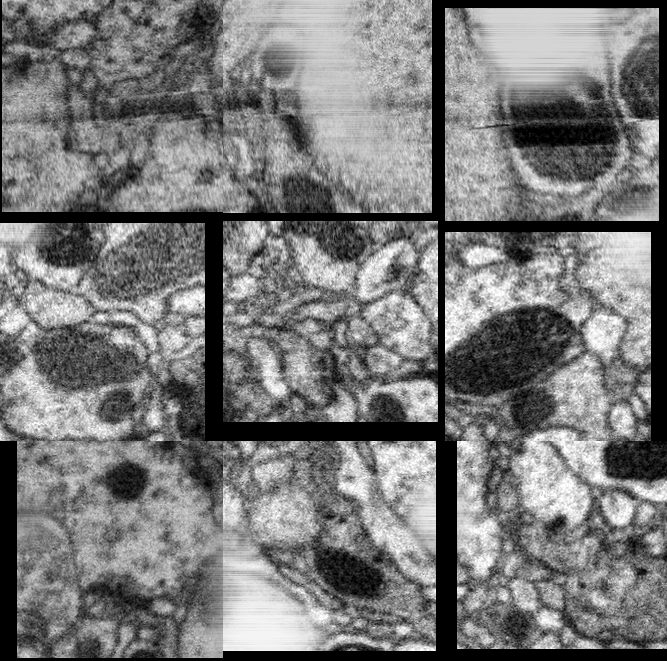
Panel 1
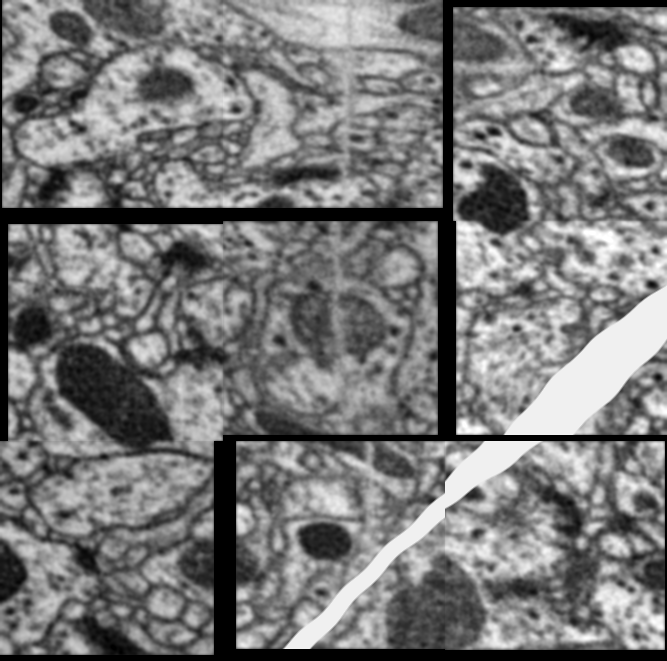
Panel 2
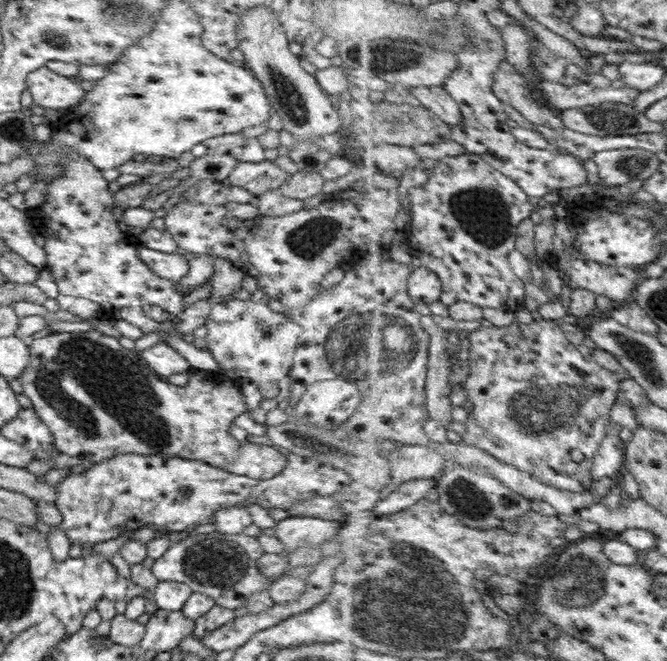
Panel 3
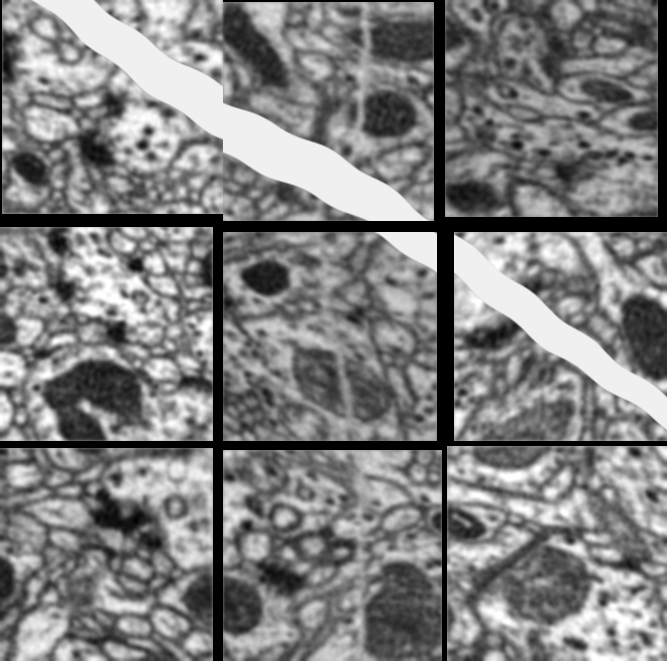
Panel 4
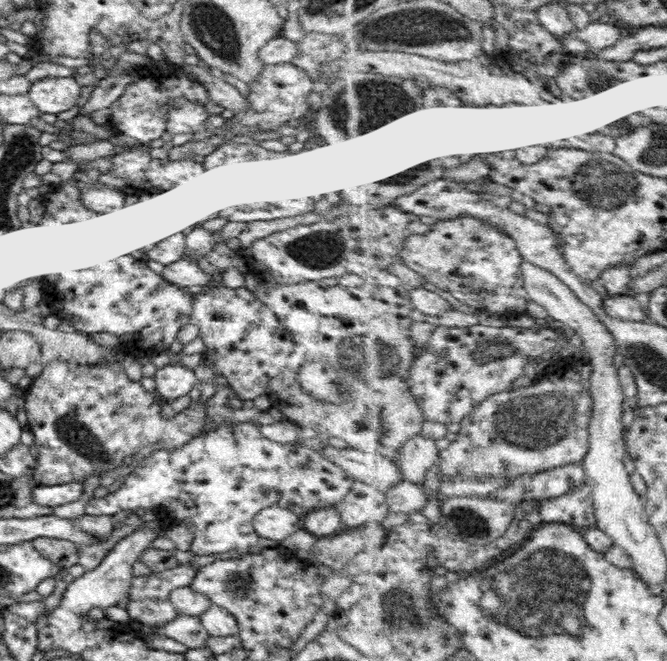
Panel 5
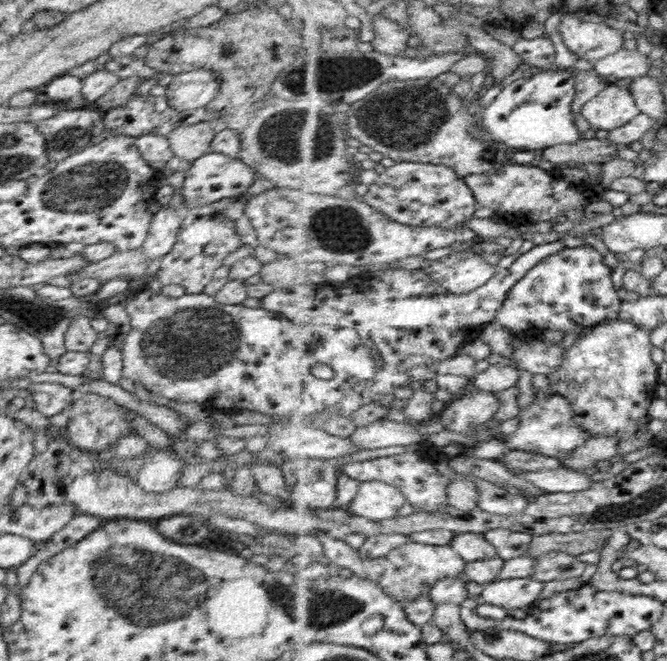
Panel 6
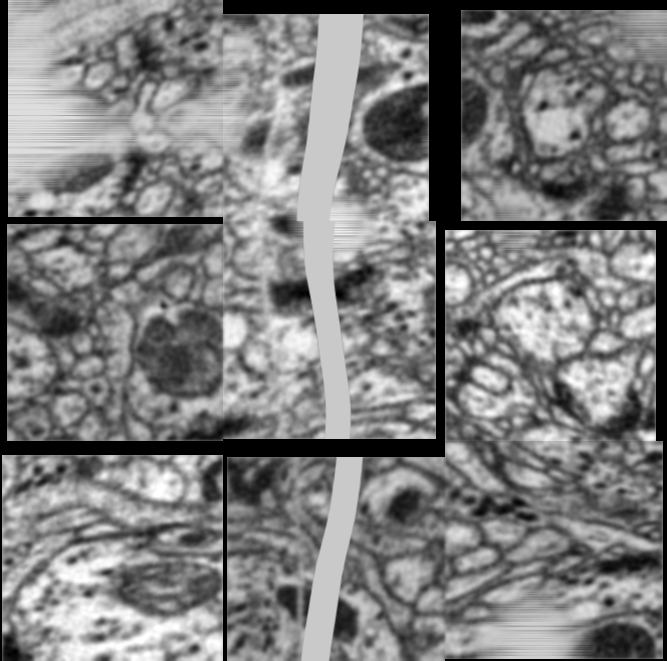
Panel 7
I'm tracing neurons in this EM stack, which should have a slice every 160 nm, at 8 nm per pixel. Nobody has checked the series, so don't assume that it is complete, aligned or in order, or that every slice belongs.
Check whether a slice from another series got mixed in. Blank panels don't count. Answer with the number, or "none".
1

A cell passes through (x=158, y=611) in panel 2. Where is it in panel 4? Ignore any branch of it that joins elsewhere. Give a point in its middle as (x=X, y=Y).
(x=171, y=625)

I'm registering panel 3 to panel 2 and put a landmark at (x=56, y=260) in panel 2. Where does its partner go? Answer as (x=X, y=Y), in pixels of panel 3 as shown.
(x=55, y=273)

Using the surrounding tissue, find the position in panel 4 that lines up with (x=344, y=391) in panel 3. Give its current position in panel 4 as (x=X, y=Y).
(x=321, y=418)

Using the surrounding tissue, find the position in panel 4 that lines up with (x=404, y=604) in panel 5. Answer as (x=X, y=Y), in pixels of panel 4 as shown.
(x=396, y=600)

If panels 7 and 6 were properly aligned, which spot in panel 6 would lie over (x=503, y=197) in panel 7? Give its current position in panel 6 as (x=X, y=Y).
(x=486, y=187)

